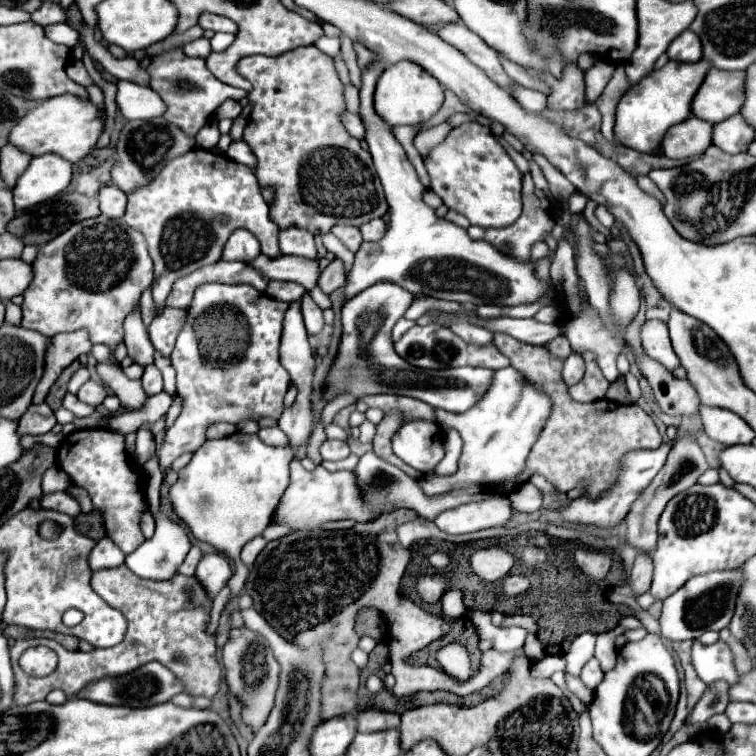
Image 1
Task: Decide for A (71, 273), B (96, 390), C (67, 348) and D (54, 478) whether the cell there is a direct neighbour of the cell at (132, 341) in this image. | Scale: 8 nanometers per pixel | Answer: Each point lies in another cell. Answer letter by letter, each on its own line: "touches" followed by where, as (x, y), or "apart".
A: touches (124, 320)
B: apart
C: apart
D: apart

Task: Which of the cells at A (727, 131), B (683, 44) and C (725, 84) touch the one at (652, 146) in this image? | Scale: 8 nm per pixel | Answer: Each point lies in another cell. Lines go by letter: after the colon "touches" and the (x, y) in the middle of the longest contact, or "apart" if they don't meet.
A: apart
B: touches (685, 62)
C: touches (696, 91)

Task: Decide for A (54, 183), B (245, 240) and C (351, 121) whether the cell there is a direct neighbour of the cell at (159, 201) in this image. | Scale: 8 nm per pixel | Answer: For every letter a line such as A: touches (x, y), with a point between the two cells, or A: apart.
A: apart
B: touches (250, 233)
C: apart

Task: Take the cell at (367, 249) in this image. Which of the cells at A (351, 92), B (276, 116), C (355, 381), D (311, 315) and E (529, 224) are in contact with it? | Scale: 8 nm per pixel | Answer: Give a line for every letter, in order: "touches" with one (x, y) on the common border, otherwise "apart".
A: touches (359, 100)
B: touches (379, 179)
C: touches (382, 281)
D: apart
E: touches (497, 248)

